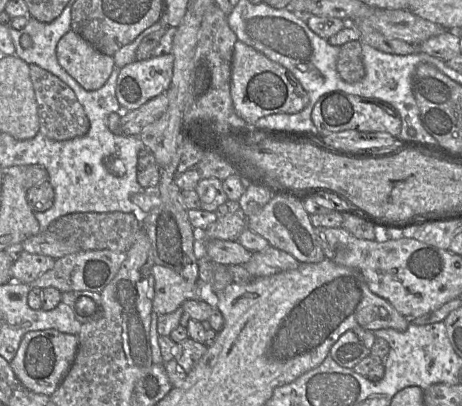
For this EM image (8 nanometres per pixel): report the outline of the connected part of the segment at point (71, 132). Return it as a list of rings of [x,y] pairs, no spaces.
[[[36,64],[29,65],[29,75],[35,93],[39,132],[55,141],[70,140],[85,135],[90,124],[74,91],[58,77]]]

